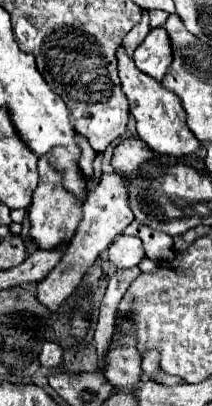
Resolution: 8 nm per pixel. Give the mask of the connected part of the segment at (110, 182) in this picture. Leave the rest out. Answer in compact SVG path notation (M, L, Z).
M102 172L98 187L94 192L90 192L90 196L84 204L84 220L80 222L74 238L70 240L68 248L64 250L62 260L42 282L38 282L36 298L50 312L58 312L58 308L66 302L66 298L78 288L86 270L94 264L94 260L100 256L100 252L106 250L108 244L114 242L114 238L120 236L124 232L124 228L134 220L134 214L128 208L126 182L117 172Z

